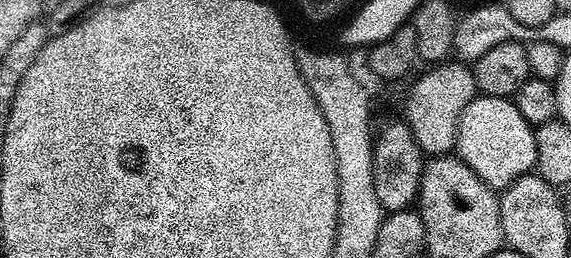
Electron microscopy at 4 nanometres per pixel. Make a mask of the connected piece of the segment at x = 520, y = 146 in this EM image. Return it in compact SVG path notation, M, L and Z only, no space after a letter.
M480 94L469 105L465 105L465 113L461 113L455 151L466 167L477 173L477 177L485 186L502 189L534 168L537 157L535 132L531 124L525 121L525 117L521 117L517 105L510 98L502 99L496 95Z

